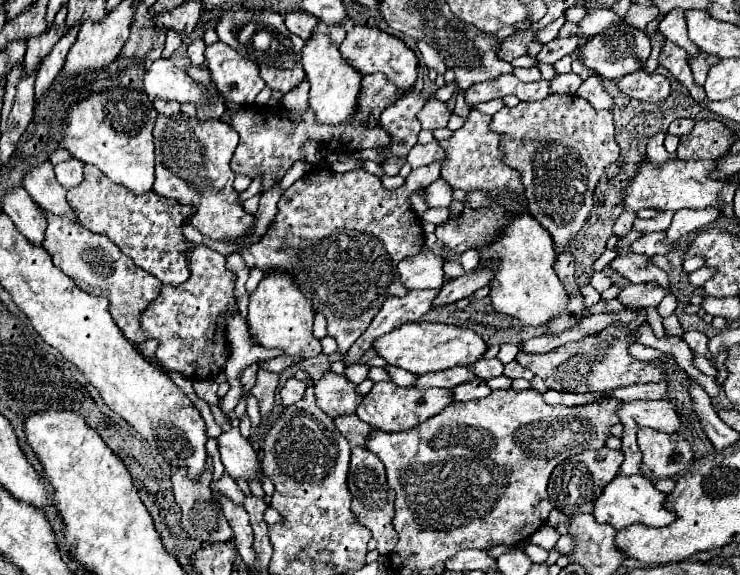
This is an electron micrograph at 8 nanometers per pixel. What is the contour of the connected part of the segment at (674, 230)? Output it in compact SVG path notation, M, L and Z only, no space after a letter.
M707 208L707 210L679 210L679 212L675 212L673 222L665 230L665 234L671 242L679 240L681 236L685 236L693 230L699 230L699 228L707 226L709 222L715 222L717 216L719 214L713 208Z

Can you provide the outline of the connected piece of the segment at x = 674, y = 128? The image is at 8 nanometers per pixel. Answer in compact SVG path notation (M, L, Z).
M679 118L679 120L671 122L671 126L669 126L669 134L675 134L675 136L683 136L683 134L691 132L693 124L695 124L695 122L693 122L693 120L689 120L689 118Z

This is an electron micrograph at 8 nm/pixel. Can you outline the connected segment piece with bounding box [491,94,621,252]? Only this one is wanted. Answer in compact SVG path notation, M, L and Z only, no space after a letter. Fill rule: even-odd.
M549 94L541 102L519 102L515 108L503 108L493 116L491 130L503 136L505 164L519 170L525 184L525 196L531 216L553 236L555 252L565 252L569 242L589 218L593 208L593 192L607 166L611 166L621 148L615 142L615 124L609 110L595 110L585 98Z

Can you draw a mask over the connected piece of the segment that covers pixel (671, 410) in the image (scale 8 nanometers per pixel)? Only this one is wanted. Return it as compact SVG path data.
M665 398L627 402L619 410L619 418L625 428L621 450L627 452L627 458L621 464L619 476L641 474L641 456L635 442L635 434L641 428L653 428L659 432L679 432L683 428L681 416L677 412L677 404Z

